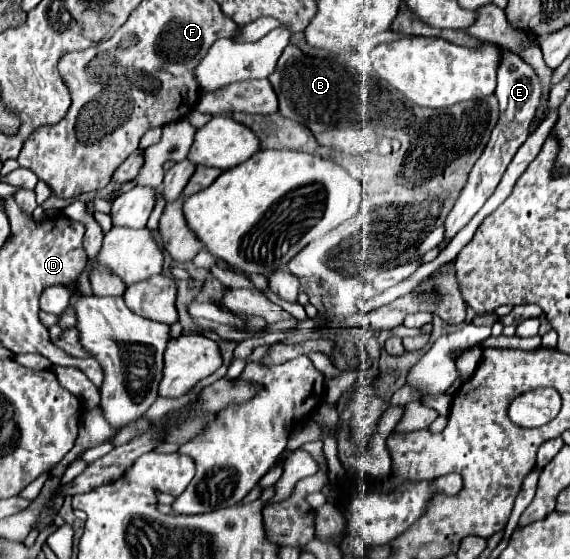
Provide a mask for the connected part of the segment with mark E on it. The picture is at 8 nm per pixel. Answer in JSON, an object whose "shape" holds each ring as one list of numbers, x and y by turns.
{"shape":[[509,52,501,54,499,66,497,66,497,90,495,90,495,96,499,98,499,106,501,106,501,118,491,134,489,146,485,148,483,156,475,162,475,166,469,174,469,182,465,184,465,190,461,192,461,198,457,200,457,206,451,210,449,218,445,220,445,238,439,244,441,250,481,210,481,206,487,202,487,198,495,192,495,188,497,188,503,172,507,170,509,162,513,160,515,152,529,136,529,126,541,104,541,90,543,90,543,84,541,84,541,80,537,80,537,74,529,64,523,64,523,60,519,56,513,56]]}

